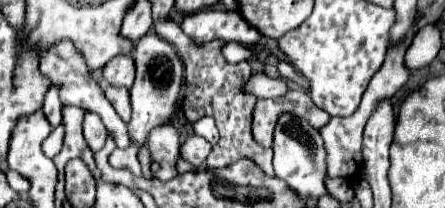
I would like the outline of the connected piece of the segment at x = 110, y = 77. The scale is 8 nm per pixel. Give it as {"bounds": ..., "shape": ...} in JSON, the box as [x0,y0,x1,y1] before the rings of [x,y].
{"bounds":[104,55,136,87],"shape":[[[118,55],[114,59],[108,61],[108,65],[104,67],[104,79],[110,85],[118,85],[118,87],[132,87],[132,79],[136,73],[136,67],[132,67],[134,59],[130,55]]]}

